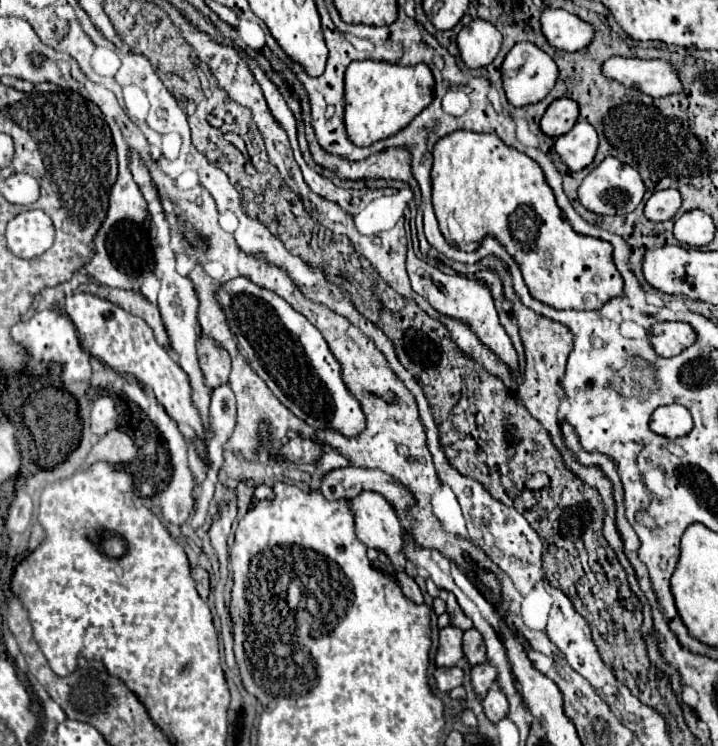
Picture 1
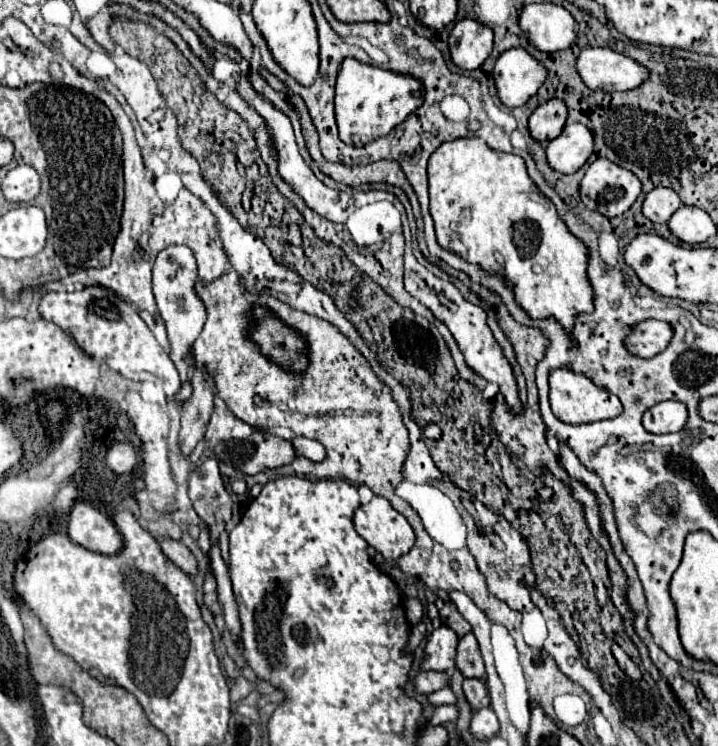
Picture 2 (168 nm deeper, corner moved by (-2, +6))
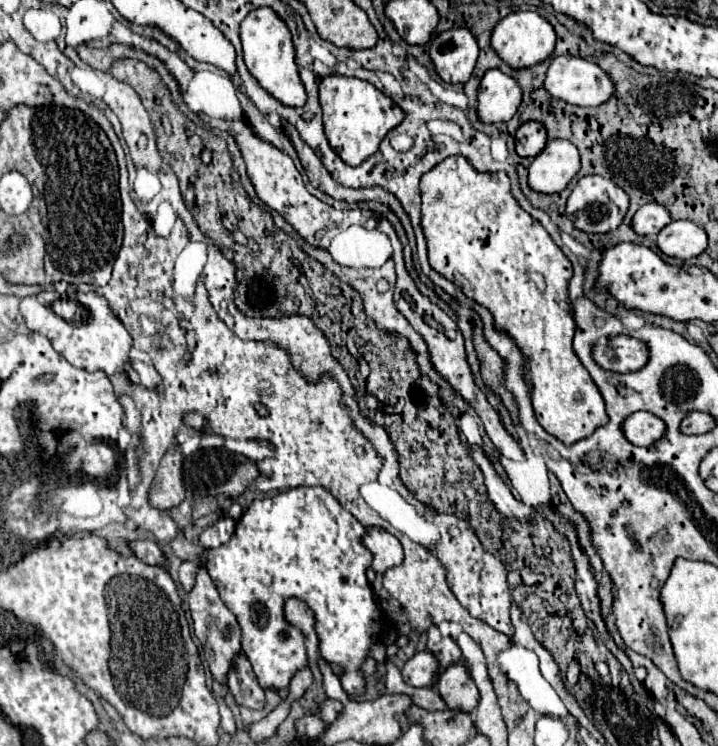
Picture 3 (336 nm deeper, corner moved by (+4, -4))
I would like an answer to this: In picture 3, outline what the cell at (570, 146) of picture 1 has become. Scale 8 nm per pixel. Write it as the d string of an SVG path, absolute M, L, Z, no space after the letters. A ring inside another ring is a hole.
M554 139L530 163L528 183L540 193L560 193L580 171L580 153L574 143Z

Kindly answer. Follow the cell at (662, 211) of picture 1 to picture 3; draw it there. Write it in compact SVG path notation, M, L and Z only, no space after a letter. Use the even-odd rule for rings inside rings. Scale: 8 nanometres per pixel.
M646 203L646 205L642 205L636 211L636 215L632 219L632 229L638 235L646 235L646 237L650 235L650 237L654 237L670 221L672 221L672 217L670 217L670 213L666 211L664 205L660 205L660 203Z

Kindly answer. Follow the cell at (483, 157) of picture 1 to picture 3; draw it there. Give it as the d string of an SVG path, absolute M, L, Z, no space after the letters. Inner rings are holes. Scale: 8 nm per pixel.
M458 155L444 159L434 169L424 173L420 179L420 191L422 229L428 243L430 265L454 281L470 299L488 307L494 315L496 329L514 337L526 357L526 377L532 381L532 405L538 423L564 443L584 439L598 427L606 425L608 413L604 399L572 349L572 337L576 331L574 311L568 297L572 263L552 241L548 231L518 205L510 189L510 177L504 171L476 171L468 159Z

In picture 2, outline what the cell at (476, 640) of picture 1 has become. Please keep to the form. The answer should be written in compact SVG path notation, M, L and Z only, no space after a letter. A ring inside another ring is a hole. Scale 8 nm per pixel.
M472 633L464 635L458 643L458 655L456 655L456 669L466 679L484 679L484 661L480 655L480 647L476 645L476 637Z

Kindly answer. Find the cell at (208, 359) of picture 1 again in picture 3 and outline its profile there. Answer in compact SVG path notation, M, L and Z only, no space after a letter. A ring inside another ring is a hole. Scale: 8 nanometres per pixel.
M178 445L168 449L168 453L164 455L150 489L150 503L154 507L172 509L184 499L182 461L184 461L184 455L178 449Z

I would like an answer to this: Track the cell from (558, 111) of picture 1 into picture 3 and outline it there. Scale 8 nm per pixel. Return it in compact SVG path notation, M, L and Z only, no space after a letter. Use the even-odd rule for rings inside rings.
M528 121L516 131L516 153L520 157L536 157L546 147L548 135L540 121Z

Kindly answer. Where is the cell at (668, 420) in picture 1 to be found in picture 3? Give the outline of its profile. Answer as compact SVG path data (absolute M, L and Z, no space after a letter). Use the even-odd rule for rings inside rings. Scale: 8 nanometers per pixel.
M636 411L634 415L630 415L624 421L622 429L630 443L642 445L642 447L652 445L666 435L666 423L648 411Z

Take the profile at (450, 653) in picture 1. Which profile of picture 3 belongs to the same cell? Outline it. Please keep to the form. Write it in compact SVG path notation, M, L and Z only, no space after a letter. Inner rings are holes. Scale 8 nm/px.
M424 649L406 661L402 677L412 687L434 687L438 683L438 671L440 671L438 657L432 651Z

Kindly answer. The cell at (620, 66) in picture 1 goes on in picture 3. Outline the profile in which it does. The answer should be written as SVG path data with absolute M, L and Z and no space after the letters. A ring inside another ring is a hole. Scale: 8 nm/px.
M562 55L562 57L552 59L546 79L544 79L544 87L550 95L564 99L572 105L582 105L582 107L598 107L610 97L614 97L614 91L616 91L614 81L598 63L582 59L582 57L572 57L572 55Z

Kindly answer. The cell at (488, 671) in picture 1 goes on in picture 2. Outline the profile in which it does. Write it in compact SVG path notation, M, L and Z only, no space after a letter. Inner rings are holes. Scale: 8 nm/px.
M464 679L462 689L464 689L464 697L470 703L472 711L478 711L482 707L482 699L486 699L486 695L488 695L486 683L480 679Z

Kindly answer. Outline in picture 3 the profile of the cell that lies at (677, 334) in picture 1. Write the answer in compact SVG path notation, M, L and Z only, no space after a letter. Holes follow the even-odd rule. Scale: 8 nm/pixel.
M630 335L610 337L608 343L594 347L594 359L602 369L630 373L638 371L648 363L648 345Z

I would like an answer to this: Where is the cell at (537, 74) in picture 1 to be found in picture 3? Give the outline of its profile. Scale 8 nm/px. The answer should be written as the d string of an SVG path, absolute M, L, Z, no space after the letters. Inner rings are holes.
M490 69L478 89L478 115L484 123L506 123L522 103L518 81L500 69Z

